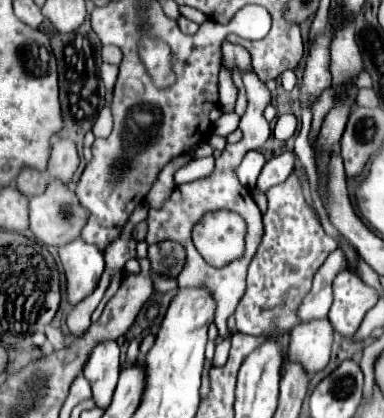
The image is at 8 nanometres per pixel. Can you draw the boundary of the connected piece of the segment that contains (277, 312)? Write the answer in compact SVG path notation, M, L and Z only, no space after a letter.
M291 172L283 184L269 188L267 198L269 208L263 214L265 236L251 260L245 296L235 310L237 330L251 336L283 334L299 324L297 306L309 292L313 274L325 262L329 252L337 248L337 242L323 232L315 212L307 206L295 172Z

